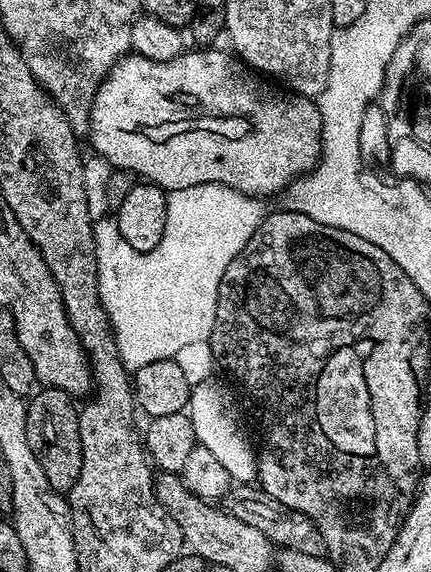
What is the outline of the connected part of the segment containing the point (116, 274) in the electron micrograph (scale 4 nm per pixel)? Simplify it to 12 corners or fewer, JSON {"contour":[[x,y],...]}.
{"contour":[[83,162],[98,290],[133,371],[209,342],[263,202],[171,189],[164,235],[120,235],[113,166]]}

